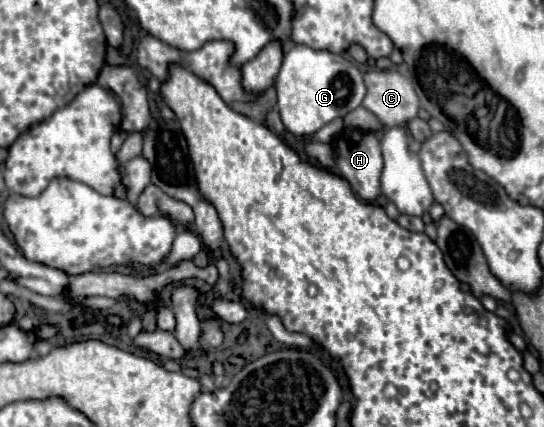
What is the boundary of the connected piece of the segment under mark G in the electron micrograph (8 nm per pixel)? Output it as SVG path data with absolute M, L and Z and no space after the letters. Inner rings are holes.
M302 44L292 46L284 54L284 62L276 78L276 90L278 112L282 116L284 126L294 136L312 134L332 122L336 116L346 116L348 112L356 110L366 96L362 72L352 60L326 50L318 52Z

